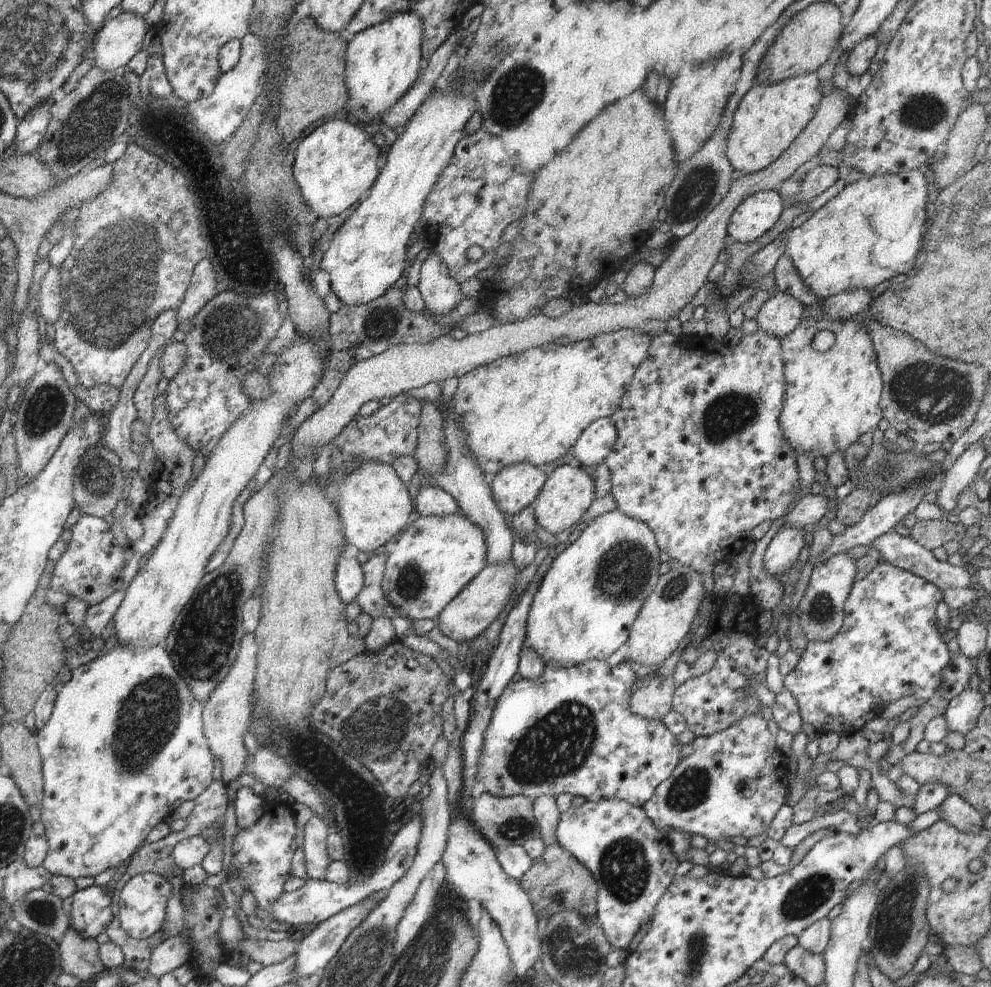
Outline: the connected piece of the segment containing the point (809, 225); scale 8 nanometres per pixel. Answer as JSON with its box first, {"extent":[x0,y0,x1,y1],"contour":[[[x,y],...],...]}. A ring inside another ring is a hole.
{"extent":[785,169,928,300],"contour":[[[918,169],[860,179],[846,185],[814,214],[805,216],[801,225],[786,230],[785,252],[790,255],[806,286],[824,300],[856,289],[870,291],[884,280],[908,274],[910,268],[915,268],[916,254],[923,248],[923,235],[927,233],[925,206],[928,184],[925,175]]]}

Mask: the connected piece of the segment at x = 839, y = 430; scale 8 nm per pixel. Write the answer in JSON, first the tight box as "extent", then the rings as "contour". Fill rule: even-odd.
{"extent":[779,319,883,458],"contour":[[[820,319],[811,320],[809,327],[798,325],[796,330],[781,338],[781,357],[786,386],[779,423],[782,434],[789,442],[790,448],[793,448],[796,457],[799,454],[808,454],[810,458],[828,458],[835,452],[844,453],[862,434],[873,433],[879,427],[879,422],[883,419],[879,407],[883,382],[877,365],[877,354],[864,324],[849,319],[848,322]],[[820,330],[830,330],[836,339],[834,345],[825,353],[812,348],[812,339]]]}

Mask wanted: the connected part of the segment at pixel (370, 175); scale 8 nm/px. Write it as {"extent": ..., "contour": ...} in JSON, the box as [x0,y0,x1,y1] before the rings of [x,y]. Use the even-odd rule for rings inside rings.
{"extent":[291,118,383,218],"contour":[[[330,118],[303,138],[291,154],[291,170],[301,195],[320,218],[342,214],[354,206],[378,178],[383,154],[372,140],[366,140],[366,135],[360,126],[353,125],[345,118]]]}

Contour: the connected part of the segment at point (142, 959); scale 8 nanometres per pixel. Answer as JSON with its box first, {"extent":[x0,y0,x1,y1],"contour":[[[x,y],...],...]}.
{"extent":[106,918,165,971],"contour":[[[114,918],[107,926],[106,934],[108,934],[109,940],[122,950],[125,958],[124,966],[132,968],[133,971],[147,971],[152,951],[163,941],[162,931],[164,929],[165,926],[147,939],[135,939],[128,936],[120,926],[119,920]]]}

